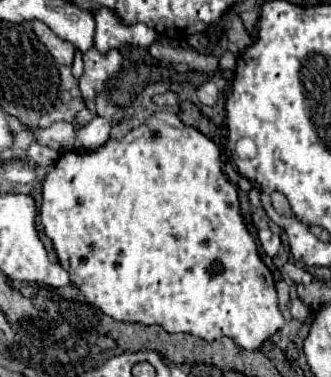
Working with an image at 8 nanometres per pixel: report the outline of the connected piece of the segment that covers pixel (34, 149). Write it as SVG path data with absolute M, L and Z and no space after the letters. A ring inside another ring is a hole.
M33 142L29 146L29 150L27 150L27 156L29 156L29 160L35 166L47 166L47 164L51 164L51 162L55 162L59 158L59 152L57 150L51 150L47 146L41 146L37 142Z

